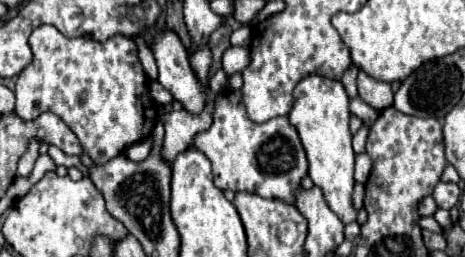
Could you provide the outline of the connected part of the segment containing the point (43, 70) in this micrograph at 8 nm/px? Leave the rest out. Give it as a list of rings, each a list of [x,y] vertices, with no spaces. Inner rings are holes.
[[[40,25],[30,35],[30,47],[34,59],[18,73],[16,81],[16,115],[24,121],[34,121],[40,113],[58,115],[80,139],[84,151],[96,165],[108,163],[112,157],[124,153],[136,141],[146,139],[158,119],[156,103],[148,97],[148,77],[140,65],[136,43],[130,37],[116,35],[100,43],[92,37],[66,37],[54,25]]]

